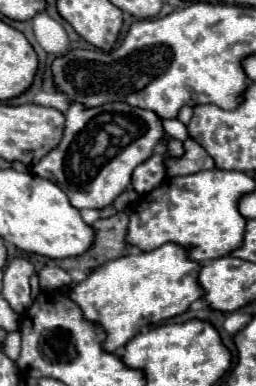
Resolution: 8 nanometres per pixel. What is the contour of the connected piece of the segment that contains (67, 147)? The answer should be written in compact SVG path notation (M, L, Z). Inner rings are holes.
M72 104L66 112L66 126L60 144L50 150L32 172L48 178L66 190L74 208L106 208L128 188L132 170L142 164L162 140L162 120L150 112L128 104L104 104L86 110L82 104Z

